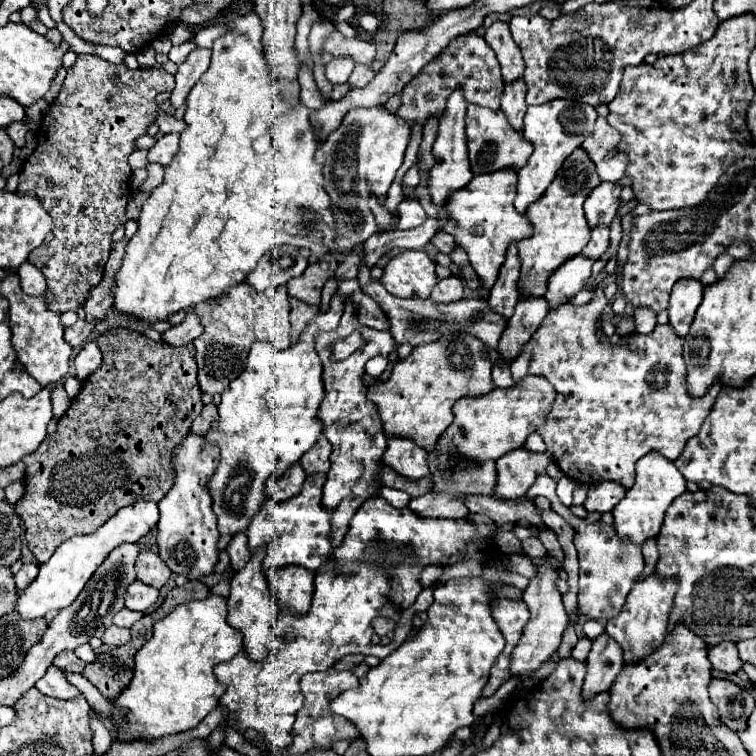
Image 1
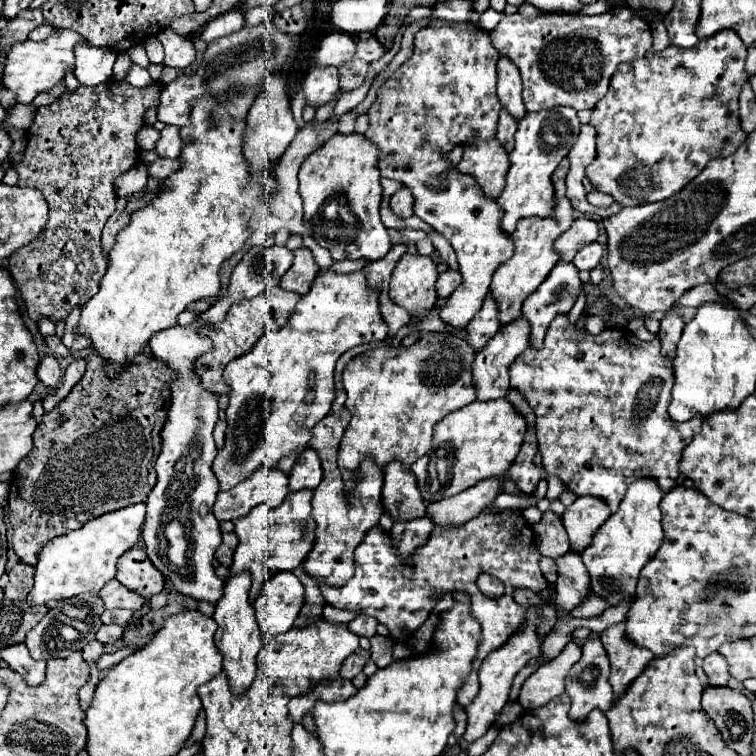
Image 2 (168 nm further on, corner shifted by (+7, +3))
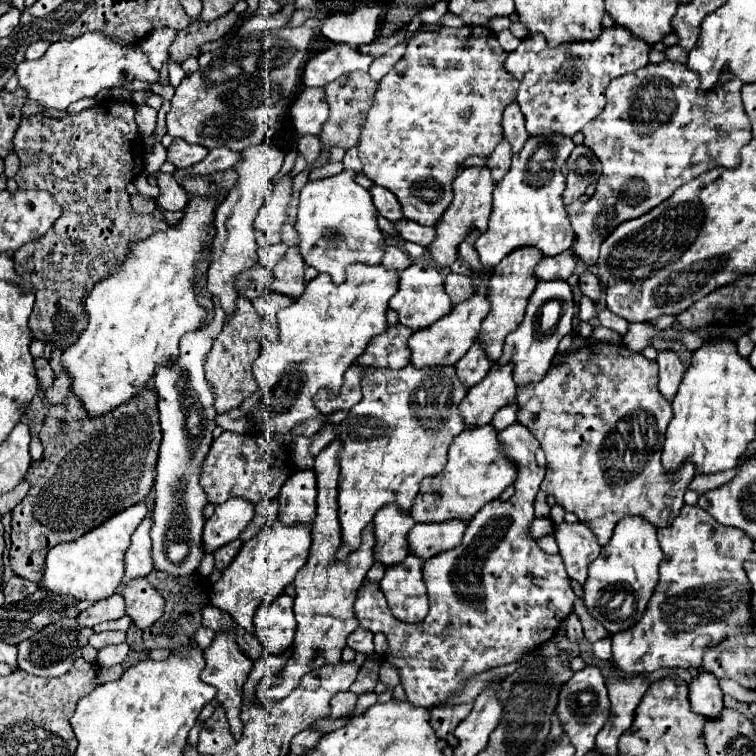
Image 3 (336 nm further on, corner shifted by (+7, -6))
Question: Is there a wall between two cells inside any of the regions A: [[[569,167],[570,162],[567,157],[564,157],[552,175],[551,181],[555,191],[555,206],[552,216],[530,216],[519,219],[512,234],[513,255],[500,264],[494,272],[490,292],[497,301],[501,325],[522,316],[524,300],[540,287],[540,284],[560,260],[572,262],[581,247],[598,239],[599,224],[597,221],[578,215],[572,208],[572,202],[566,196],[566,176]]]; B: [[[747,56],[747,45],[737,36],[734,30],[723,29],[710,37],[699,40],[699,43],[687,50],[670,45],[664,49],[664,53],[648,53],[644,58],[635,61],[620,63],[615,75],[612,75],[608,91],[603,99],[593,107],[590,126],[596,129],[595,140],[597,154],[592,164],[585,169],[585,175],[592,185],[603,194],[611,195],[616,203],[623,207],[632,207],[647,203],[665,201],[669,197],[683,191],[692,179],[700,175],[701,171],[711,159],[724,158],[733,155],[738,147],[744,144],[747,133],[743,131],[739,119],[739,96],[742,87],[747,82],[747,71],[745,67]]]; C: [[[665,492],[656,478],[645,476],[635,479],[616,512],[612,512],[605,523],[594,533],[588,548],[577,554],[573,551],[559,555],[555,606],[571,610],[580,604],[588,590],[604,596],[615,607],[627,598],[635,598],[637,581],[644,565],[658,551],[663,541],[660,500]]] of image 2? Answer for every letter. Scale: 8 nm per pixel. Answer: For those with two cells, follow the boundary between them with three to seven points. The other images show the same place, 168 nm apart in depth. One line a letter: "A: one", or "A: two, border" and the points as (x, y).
A: two, border (576, 213), (569, 227), (554, 242), (554, 247), (559, 252), (561, 259)
B: one
C: two, border (581, 554), (581, 560), (589, 575), (591, 589)

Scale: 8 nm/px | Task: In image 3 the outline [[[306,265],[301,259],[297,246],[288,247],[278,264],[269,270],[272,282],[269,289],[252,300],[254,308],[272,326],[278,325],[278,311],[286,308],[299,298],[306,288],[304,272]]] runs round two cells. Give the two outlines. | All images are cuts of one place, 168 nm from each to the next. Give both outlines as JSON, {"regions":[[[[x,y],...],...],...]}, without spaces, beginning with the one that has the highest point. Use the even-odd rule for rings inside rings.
{"regions":[[[[297,246],[288,247],[278,264],[272,270],[269,270],[273,278],[269,289],[296,300],[306,288],[305,268],[307,266],[304,265],[304,261],[297,251]]],[[[265,289],[263,293],[252,300],[254,308],[261,316],[266,318],[272,326],[278,325],[278,311],[294,303],[294,298],[274,292],[272,289]]]]}

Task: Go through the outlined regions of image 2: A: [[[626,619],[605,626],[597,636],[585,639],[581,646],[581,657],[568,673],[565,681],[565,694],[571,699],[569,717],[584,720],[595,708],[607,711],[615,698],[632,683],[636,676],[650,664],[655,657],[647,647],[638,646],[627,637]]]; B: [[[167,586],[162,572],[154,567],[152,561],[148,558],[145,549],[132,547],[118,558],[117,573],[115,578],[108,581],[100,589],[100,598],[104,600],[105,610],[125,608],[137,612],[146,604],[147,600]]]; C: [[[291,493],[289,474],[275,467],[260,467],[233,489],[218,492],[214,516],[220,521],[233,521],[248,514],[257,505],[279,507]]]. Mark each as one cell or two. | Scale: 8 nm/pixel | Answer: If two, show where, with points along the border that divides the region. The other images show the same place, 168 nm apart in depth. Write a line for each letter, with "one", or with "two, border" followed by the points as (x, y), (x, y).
A: two, border (597, 636), (608, 658), (610, 667), (608, 679), (615, 697)
B: two, border (114, 578), (117, 578), (131, 590), (141, 594), (146, 600)
C: one

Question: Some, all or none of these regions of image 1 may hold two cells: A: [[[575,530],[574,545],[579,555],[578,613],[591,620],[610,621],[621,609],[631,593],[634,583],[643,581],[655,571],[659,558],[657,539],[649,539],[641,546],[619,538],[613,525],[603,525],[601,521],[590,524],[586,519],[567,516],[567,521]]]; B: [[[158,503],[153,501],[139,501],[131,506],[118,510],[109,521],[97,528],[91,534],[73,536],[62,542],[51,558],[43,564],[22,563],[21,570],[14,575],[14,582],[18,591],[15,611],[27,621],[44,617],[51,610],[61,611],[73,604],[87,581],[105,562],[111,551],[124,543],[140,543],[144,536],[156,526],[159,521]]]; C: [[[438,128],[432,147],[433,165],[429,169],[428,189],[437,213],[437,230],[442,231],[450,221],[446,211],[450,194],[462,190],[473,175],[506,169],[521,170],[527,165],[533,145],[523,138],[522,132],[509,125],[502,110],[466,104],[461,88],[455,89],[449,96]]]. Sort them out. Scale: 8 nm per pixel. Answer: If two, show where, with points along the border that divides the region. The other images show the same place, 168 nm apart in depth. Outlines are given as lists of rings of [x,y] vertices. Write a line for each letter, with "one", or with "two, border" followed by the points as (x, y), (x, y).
A: two, border (640, 546), (639, 549), (643, 557), (644, 566), (634, 579), (635, 582)
B: two, border (40, 565), (36, 576), (28, 585), (18, 591)
C: two, border (468, 105), (464, 118), (466, 154), (470, 171), (473, 174)

